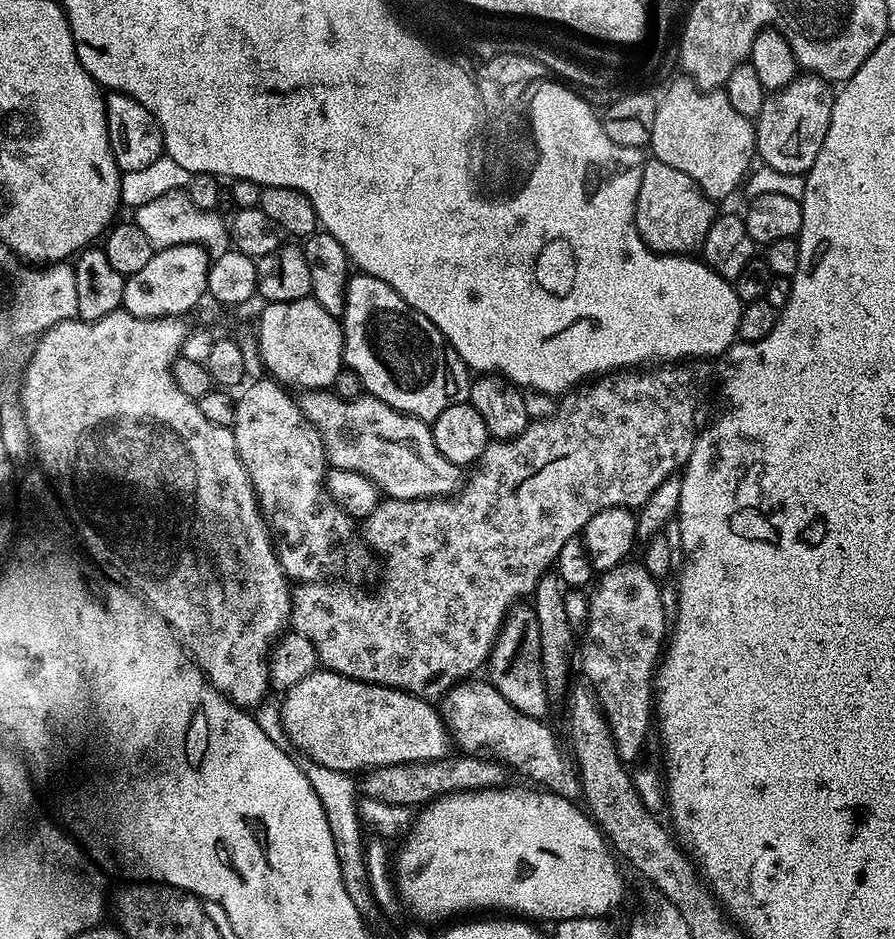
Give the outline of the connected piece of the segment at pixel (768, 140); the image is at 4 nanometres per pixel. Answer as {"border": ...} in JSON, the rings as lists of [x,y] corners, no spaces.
{"border":[[[815,74],[797,75],[790,86],[771,93],[754,121],[759,159],[764,159],[761,161],[767,167],[782,174],[807,174],[818,158],[818,150],[822,150],[822,142],[830,126],[833,99],[833,85]]]}

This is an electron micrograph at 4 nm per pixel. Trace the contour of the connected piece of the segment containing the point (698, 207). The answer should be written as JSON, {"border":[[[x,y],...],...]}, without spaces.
{"border":[[[652,158],[645,163],[642,170],[642,182],[638,186],[638,198],[636,199],[636,229],[644,239],[645,244],[653,252],[661,254],[692,254],[692,251],[703,249],[704,239],[710,230],[712,221],[716,219],[718,212],[714,210],[713,201],[699,188],[682,170],[674,170],[674,166],[666,166],[666,162]]]}

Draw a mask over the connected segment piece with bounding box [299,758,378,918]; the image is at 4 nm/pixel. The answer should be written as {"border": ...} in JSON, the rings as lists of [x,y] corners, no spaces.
{"border":[[[301,759],[299,766],[306,774],[306,778],[310,778],[310,786],[314,786],[314,794],[318,794],[318,798],[328,815],[330,830],[334,834],[334,842],[342,866],[342,876],[346,882],[346,888],[350,890],[350,898],[354,898],[354,904],[358,912],[366,918],[372,918],[372,915],[378,912],[378,905],[376,899],[372,897],[371,886],[367,880],[366,837],[363,836],[365,833],[362,831],[359,820],[357,781],[355,784],[352,781],[355,779],[349,773],[332,770],[330,766],[324,766],[314,759]]]}

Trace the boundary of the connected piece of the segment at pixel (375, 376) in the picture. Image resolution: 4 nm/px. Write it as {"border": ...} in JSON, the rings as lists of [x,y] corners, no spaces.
{"border":[[[363,274],[349,275],[348,285],[346,286],[346,306],[344,307],[344,315],[342,317],[342,327],[344,330],[344,363],[347,367],[354,369],[358,374],[358,378],[362,378],[362,386],[367,395],[376,396],[379,400],[384,400],[386,406],[390,406],[399,412],[404,412],[408,416],[416,416],[425,422],[436,420],[438,414],[442,414],[442,410],[446,410],[450,406],[469,403],[472,394],[473,377],[470,375],[470,369],[465,360],[456,353],[454,346],[448,344],[448,339],[440,333],[438,326],[434,326],[434,322],[430,322],[430,318],[426,318],[426,314],[414,310],[414,306],[405,302],[390,286],[386,286],[386,282]]]}

